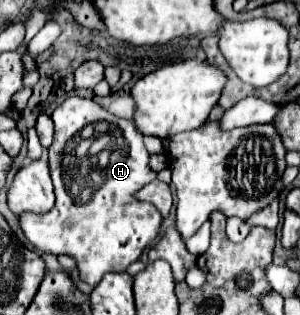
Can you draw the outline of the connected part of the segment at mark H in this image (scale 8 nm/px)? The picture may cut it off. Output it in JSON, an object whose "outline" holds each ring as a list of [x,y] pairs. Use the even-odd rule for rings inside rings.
{"outline":[[[81,96],[65,98],[65,102],[55,108],[51,118],[55,122],[55,140],[49,148],[49,170],[55,184],[57,202],[49,214],[23,214],[21,228],[27,240],[39,252],[55,256],[67,254],[75,258],[79,278],[95,286],[107,272],[125,272],[131,262],[139,260],[147,244],[151,244],[157,238],[163,216],[151,202],[139,202],[133,198],[133,194],[139,188],[157,178],[157,172],[149,166],[149,152],[145,150],[143,136],[137,132],[133,120],[117,118],[93,100]]]}

